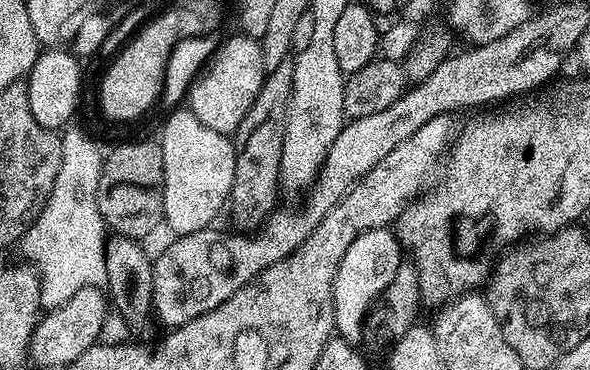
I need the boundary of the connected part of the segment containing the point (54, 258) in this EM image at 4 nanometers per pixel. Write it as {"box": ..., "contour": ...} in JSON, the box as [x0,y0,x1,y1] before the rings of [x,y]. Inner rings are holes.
{"box":[22,129,108,308],"contour":[[[67,129],[61,135],[62,159],[56,184],[36,220],[22,238],[23,259],[42,277],[42,305],[53,308],[85,286],[101,287],[106,281],[108,227],[98,211],[98,181],[104,161],[101,150],[82,130]]]}

